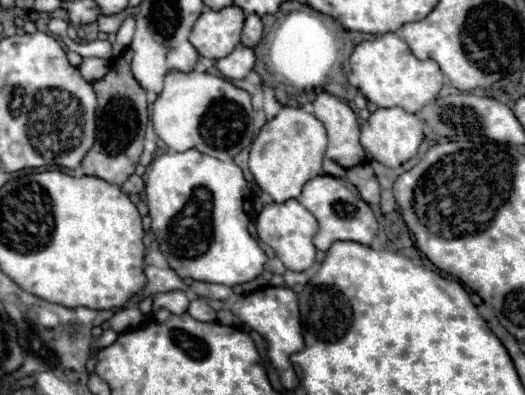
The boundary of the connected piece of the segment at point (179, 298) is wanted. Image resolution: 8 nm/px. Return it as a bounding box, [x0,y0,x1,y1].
[154,291,190,315]

